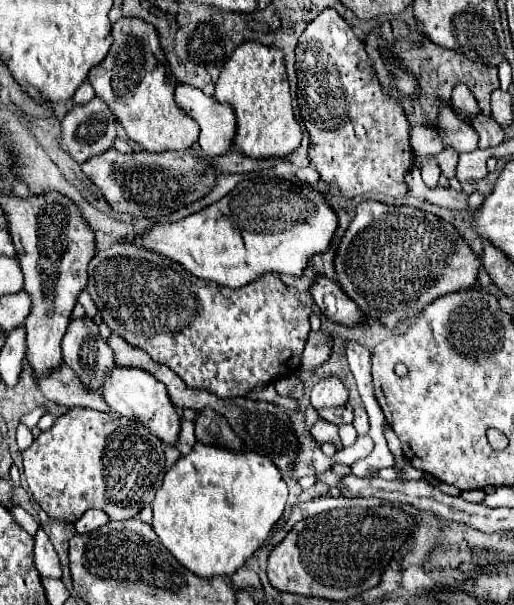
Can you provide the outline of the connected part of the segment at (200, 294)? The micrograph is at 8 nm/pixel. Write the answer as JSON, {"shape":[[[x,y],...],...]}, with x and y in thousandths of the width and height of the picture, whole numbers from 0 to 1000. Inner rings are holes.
{"shape":[[[222,402],[214,405],[210,412],[198,412],[183,421],[183,428],[175,431],[171,438],[171,471],[167,471],[167,481],[175,484],[179,498],[187,501],[191,507],[191,517],[198,524],[198,531],[214,540],[218,550],[233,554],[241,564],[249,564],[249,570],[257,574],[268,574],[268,577],[280,577],[304,600],[315,600],[323,603],[327,610],[342,613],[350,626],[358,626],[358,633],[366,640],[381,640],[381,643],[397,643],[397,646],[412,646],[416,653],[424,653],[428,660],[451,660],[451,656],[479,656],[494,640],[502,636],[518,636],[518,633],[529,633],[537,623],[556,623],[556,620],[576,620],[580,617],[580,607],[584,607],[584,587],[588,587],[588,577],[595,570],[595,560],[599,560],[599,550],[603,550],[603,534],[599,534],[599,521],[603,521],[603,511],[584,501],[576,494],[572,484],[564,484],[556,478],[556,471],[529,451],[518,451],[514,458],[467,474],[467,478],[444,478],[444,474],[428,474],[420,468],[405,468],[405,464],[393,464],[393,461],[381,461],[377,455],[370,455],[354,438],[315,425],[315,421],[304,421],[296,415],[284,415],[284,412],[272,412],[265,405],[253,405],[253,402]]]}

